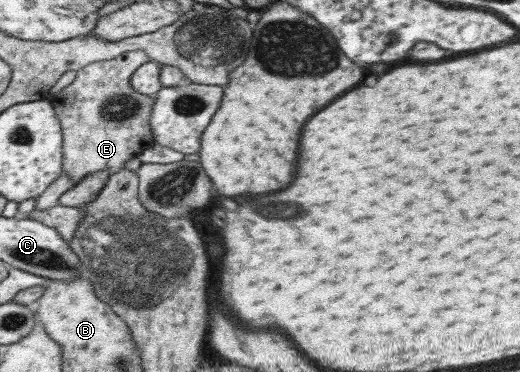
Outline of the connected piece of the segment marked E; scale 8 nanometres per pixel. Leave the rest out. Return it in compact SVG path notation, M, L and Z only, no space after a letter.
M137 49L121 53L107 61L87 64L75 73L75 78L69 85L55 95L48 96L61 128L62 173L71 182L71 186L91 173L99 172L104 177L118 173L124 168L126 160L135 158L154 143L151 126L147 120L153 109L153 96L143 95L133 90L129 84L130 75L145 61L148 61L147 55L141 49Z

